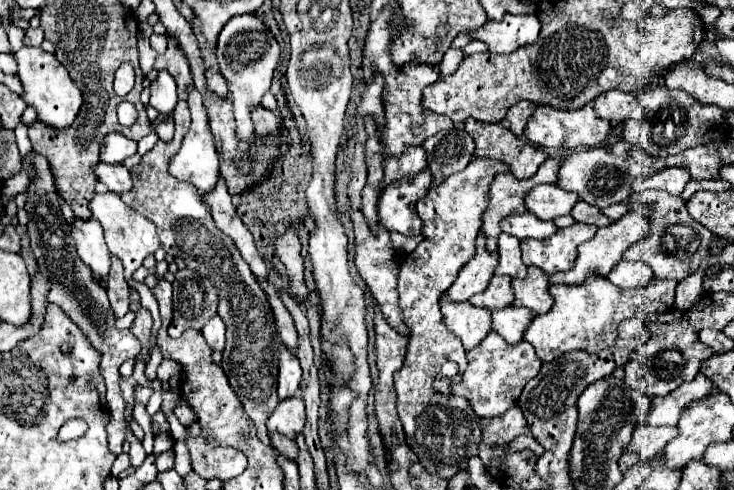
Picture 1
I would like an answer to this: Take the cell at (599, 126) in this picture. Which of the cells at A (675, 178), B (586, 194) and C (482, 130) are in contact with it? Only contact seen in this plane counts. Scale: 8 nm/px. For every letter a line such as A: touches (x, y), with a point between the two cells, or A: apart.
A: apart
B: touches (587, 148)
C: touches (533, 144)

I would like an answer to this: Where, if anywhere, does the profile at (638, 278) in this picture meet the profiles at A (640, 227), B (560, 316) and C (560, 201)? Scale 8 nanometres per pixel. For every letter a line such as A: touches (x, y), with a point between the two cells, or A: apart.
A: touches (613, 267)
B: touches (628, 288)
C: apart

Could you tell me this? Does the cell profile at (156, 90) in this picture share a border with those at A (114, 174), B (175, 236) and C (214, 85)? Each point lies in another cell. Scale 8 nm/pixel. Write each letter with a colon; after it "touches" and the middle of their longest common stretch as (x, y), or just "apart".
A: apart
B: touches (174, 107)
C: apart

